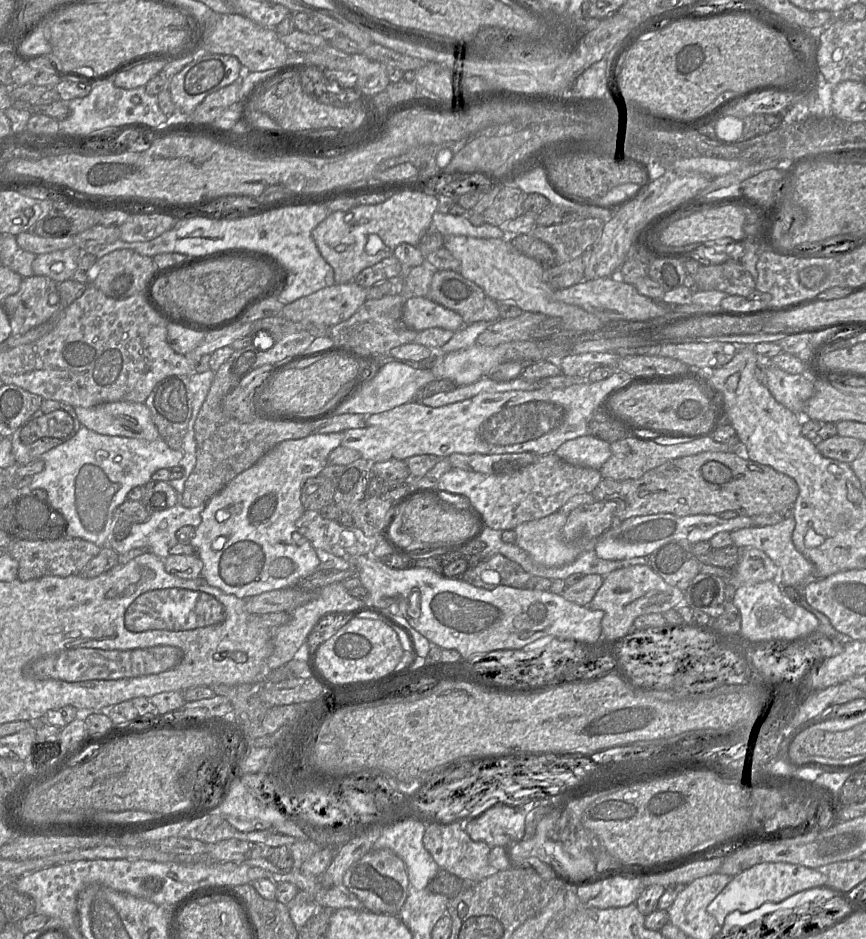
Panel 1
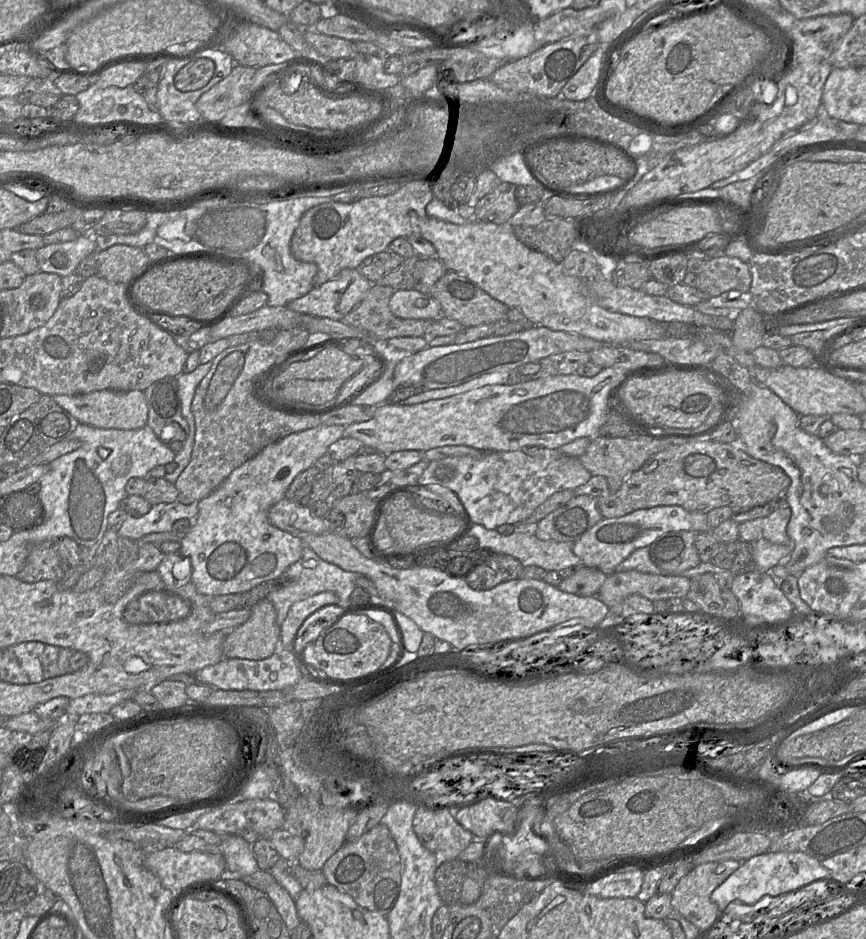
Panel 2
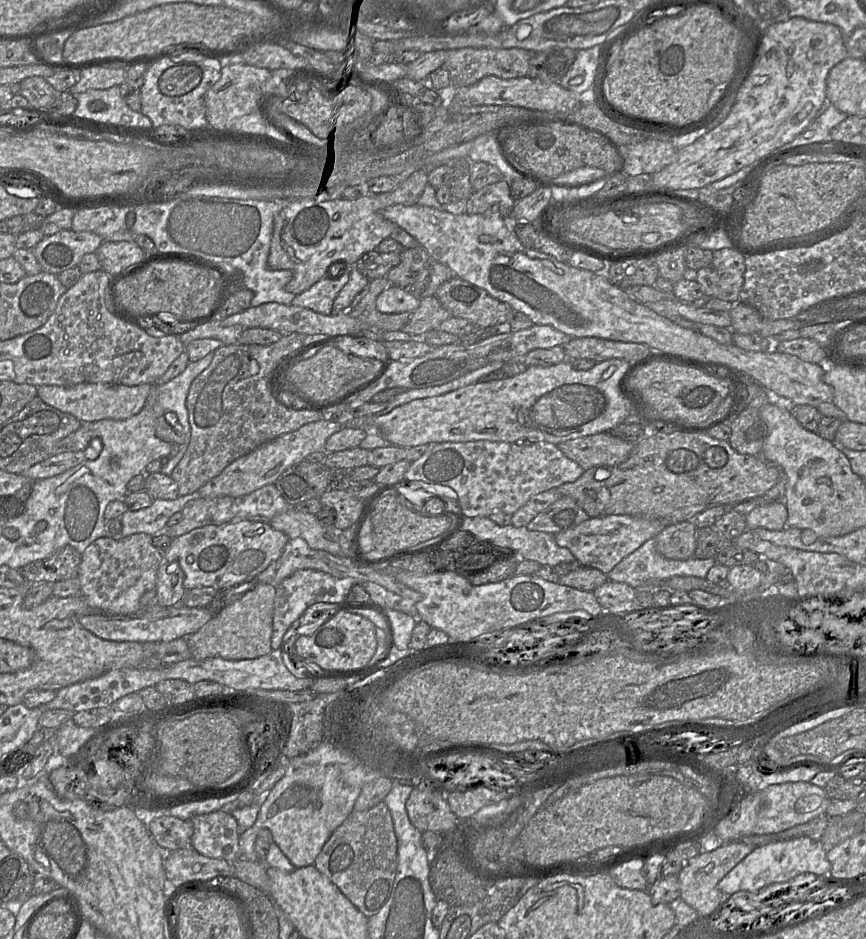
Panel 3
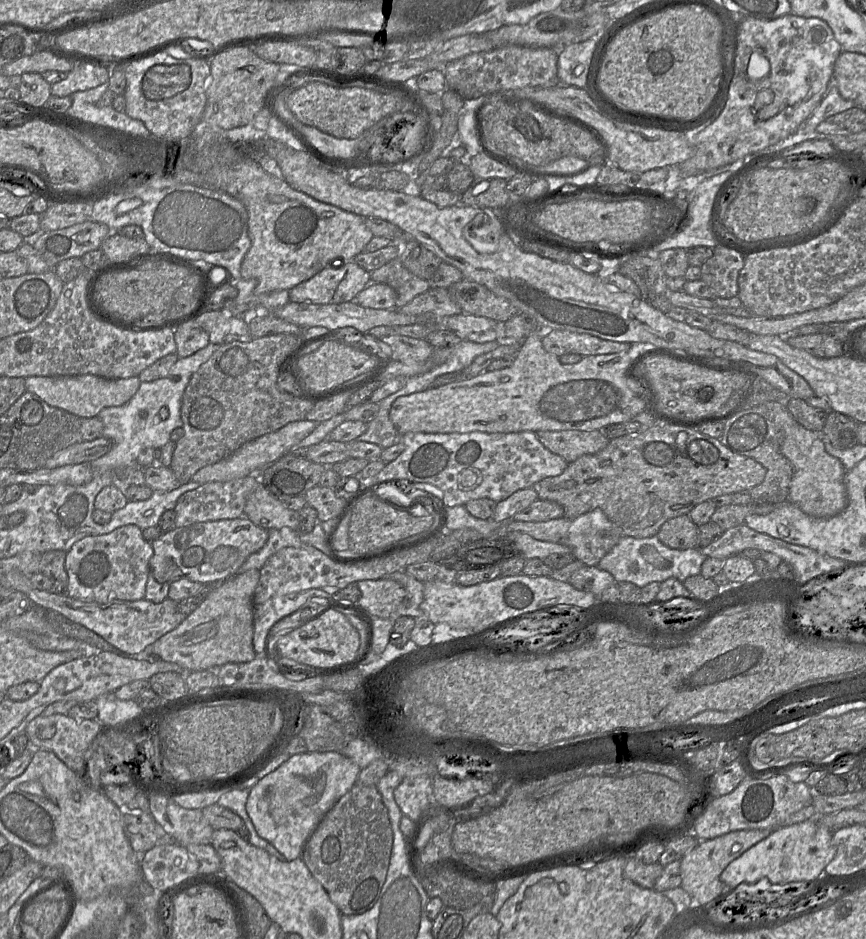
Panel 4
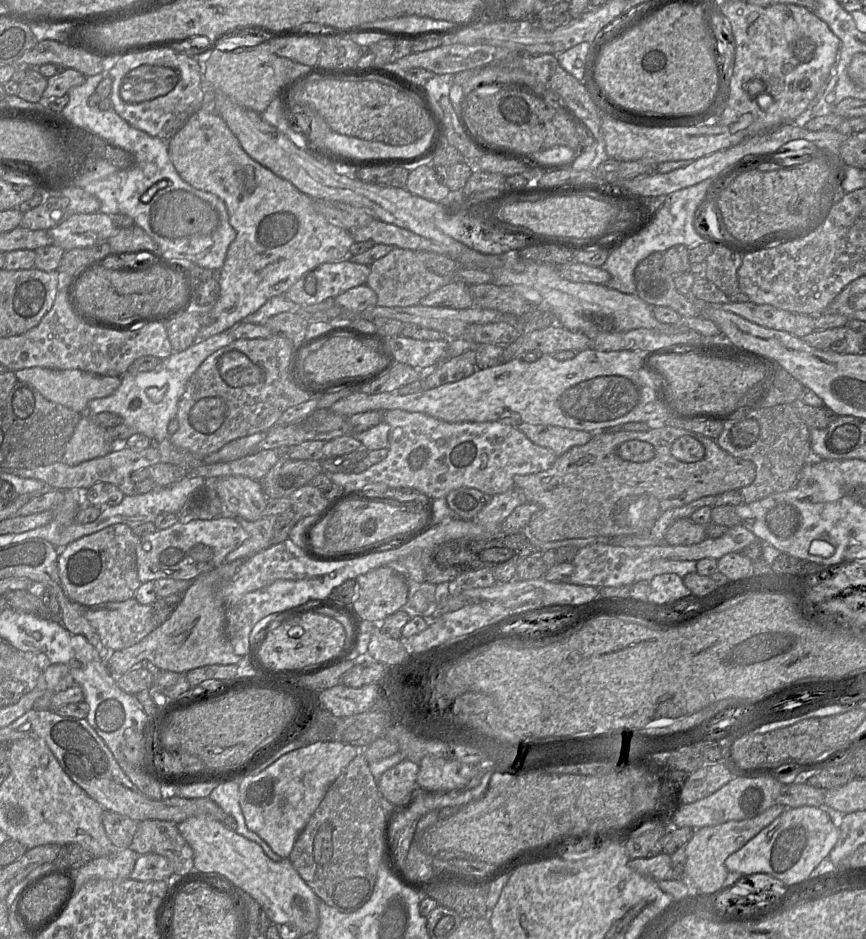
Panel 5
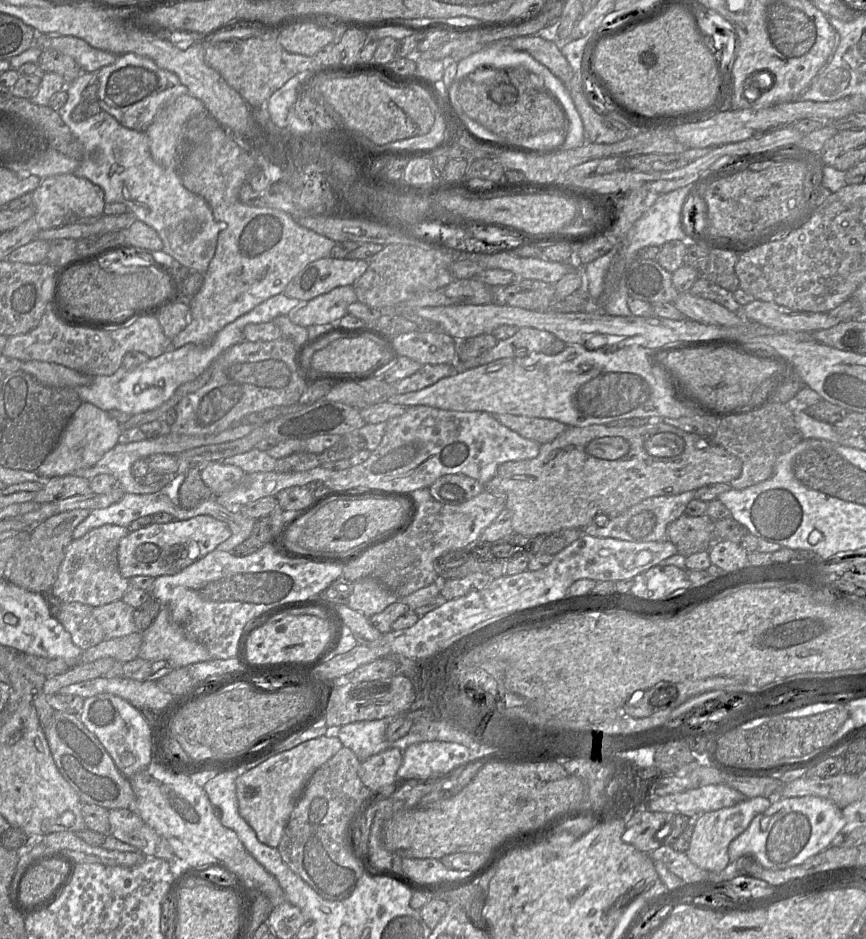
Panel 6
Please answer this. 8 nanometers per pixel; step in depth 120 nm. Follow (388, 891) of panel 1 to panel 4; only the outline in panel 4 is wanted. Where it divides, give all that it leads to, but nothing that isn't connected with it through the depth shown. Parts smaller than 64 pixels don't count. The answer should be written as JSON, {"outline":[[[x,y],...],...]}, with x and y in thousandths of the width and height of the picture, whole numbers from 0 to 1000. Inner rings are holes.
{"outline":[[[411,835],[376,866],[355,895],[348,915],[376,948],[394,974],[418,973],[435,961],[445,940],[454,901],[454,885],[447,860],[434,836]]]}

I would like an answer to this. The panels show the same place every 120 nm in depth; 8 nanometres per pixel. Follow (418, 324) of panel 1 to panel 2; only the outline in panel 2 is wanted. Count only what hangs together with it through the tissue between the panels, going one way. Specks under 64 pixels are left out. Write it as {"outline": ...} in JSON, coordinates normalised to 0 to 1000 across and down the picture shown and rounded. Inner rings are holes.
{"outline":[[[456,309],[449,321],[452,332],[465,340],[506,341],[512,338],[507,322],[498,314],[476,309]]]}

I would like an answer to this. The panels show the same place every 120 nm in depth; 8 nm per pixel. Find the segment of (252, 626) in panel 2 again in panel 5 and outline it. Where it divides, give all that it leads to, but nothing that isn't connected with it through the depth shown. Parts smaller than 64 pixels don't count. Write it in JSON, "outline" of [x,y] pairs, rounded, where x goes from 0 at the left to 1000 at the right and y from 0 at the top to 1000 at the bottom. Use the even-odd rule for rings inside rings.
{"outline":[[[260,595],[253,604],[224,617],[192,661],[158,686],[126,694],[121,701],[126,716],[132,720],[141,720],[155,710],[164,710],[166,706],[173,706],[187,715],[204,717],[216,717],[224,711],[240,708],[276,706],[279,700],[270,694],[261,676],[261,652],[255,637],[255,623],[271,612],[282,597],[261,599]]]}

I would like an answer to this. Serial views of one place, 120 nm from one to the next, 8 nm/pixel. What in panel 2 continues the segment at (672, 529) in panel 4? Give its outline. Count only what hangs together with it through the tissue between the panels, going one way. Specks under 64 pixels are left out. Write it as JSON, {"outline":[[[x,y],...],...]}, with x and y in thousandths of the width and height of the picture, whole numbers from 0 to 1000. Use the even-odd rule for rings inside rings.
{"outline":[[[775,565],[759,573],[749,583],[752,596],[770,612],[786,612],[808,601],[803,583],[804,568]]]}

